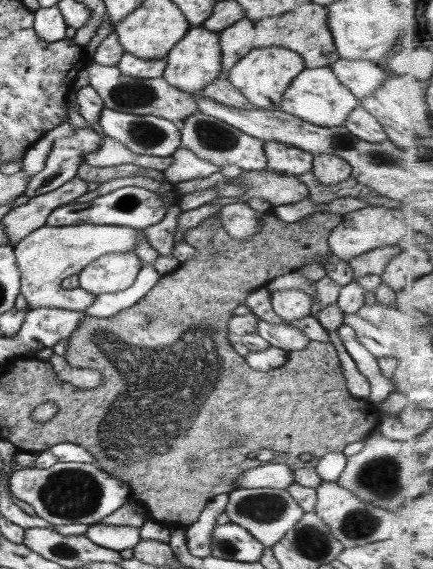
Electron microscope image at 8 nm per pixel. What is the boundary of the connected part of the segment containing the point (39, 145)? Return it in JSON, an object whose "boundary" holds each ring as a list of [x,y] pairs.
{"boundary":[[[69,122],[59,124],[44,134],[41,141],[37,141],[27,148],[22,157],[22,170],[28,175],[29,180],[45,167],[54,141],[60,137],[71,137],[75,130],[76,128]]]}

